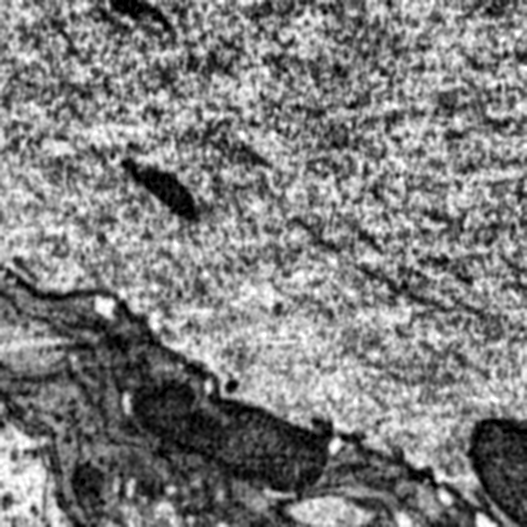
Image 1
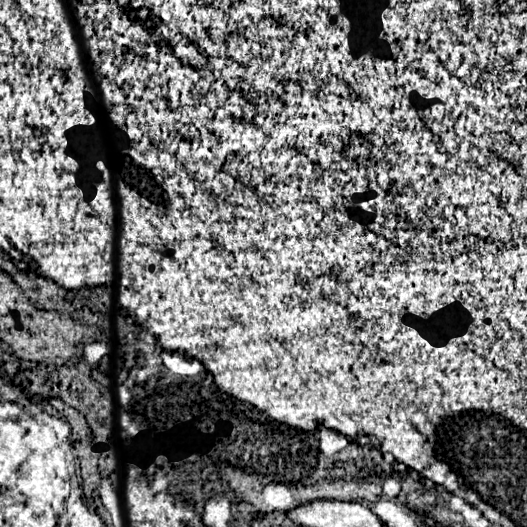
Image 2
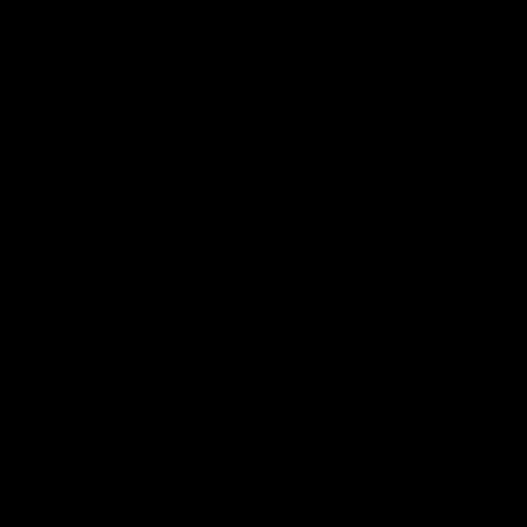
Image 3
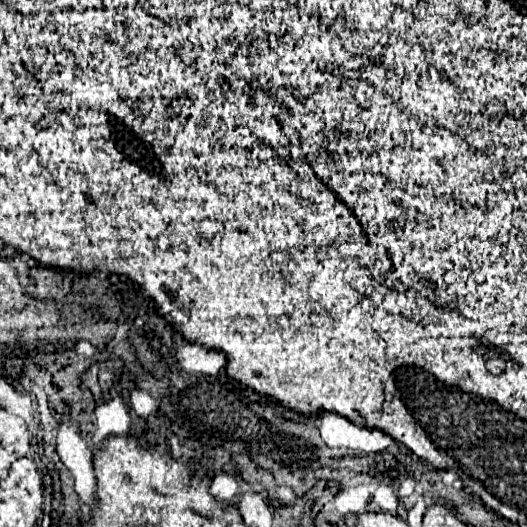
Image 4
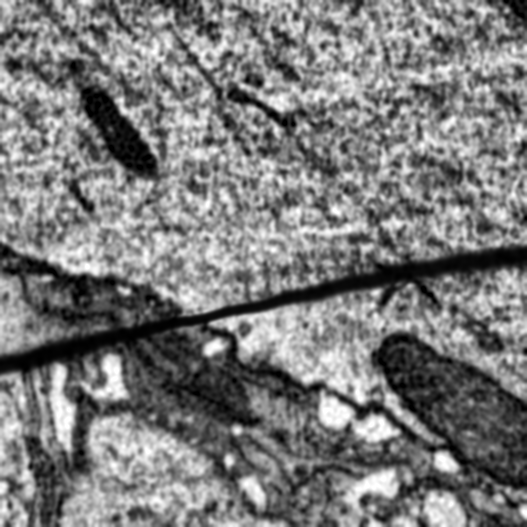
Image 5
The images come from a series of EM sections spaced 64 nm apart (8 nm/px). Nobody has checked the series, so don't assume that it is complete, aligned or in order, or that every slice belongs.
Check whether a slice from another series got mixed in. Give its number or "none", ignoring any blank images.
none

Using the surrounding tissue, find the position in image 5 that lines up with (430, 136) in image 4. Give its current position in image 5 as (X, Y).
(432, 149)

